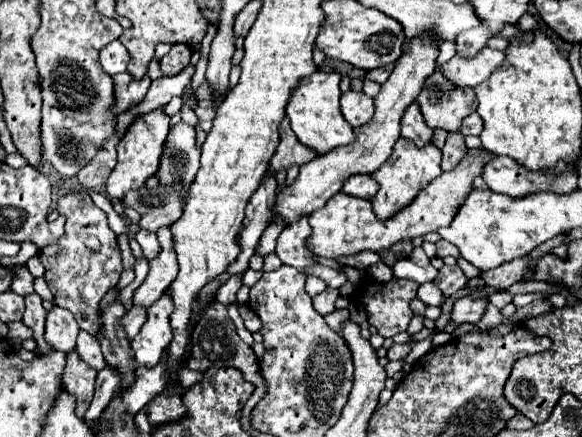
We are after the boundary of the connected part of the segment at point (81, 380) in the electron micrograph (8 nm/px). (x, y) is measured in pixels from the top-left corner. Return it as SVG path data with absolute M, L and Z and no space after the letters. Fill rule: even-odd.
M76 351L68 353L68 365L64 369L62 381L68 393L76 397L76 415L84 421L84 413L88 411L88 401L92 401L94 383L96 383L96 369L88 367Z

